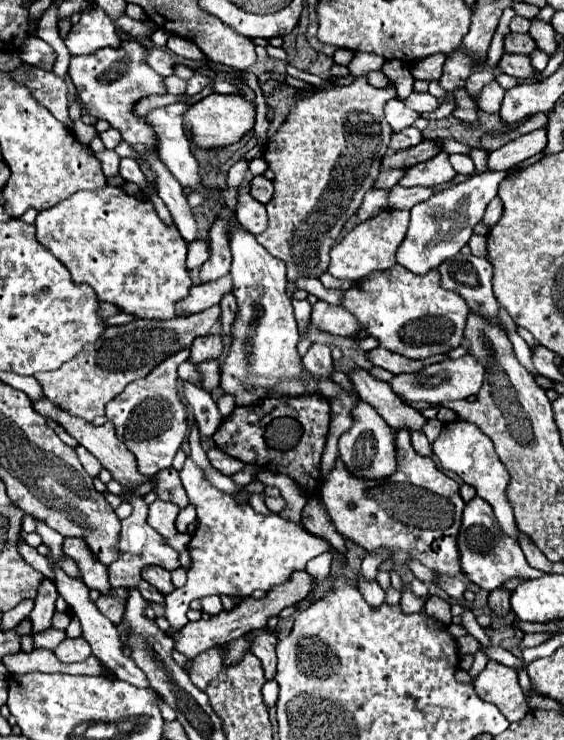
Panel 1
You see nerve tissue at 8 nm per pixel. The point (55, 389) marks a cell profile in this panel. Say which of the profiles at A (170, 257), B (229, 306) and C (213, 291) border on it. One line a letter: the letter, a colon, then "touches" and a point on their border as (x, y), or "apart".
A: touches (158, 319)
B: touches (220, 311)
C: touches (200, 311)

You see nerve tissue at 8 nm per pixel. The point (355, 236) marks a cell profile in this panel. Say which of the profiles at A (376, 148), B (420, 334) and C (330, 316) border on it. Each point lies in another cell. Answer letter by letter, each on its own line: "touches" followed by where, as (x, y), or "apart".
A: touches (329, 253)
B: touches (375, 271)
C: apart

